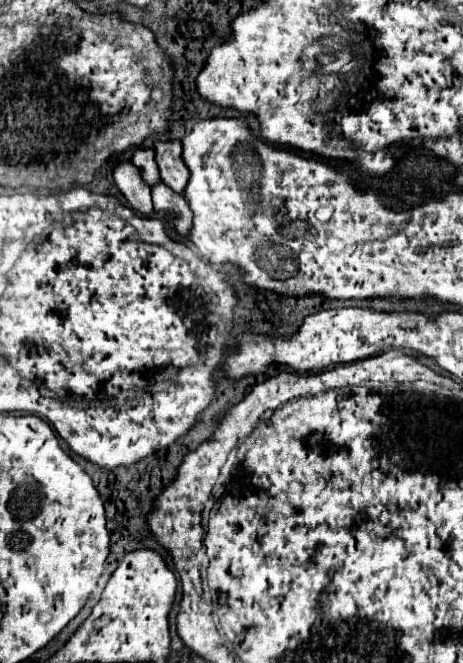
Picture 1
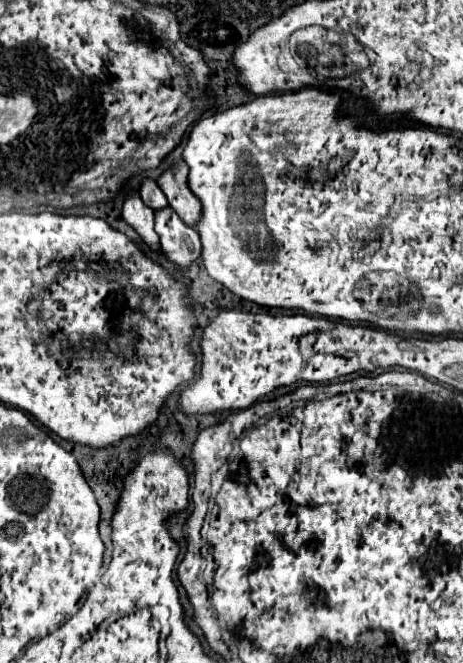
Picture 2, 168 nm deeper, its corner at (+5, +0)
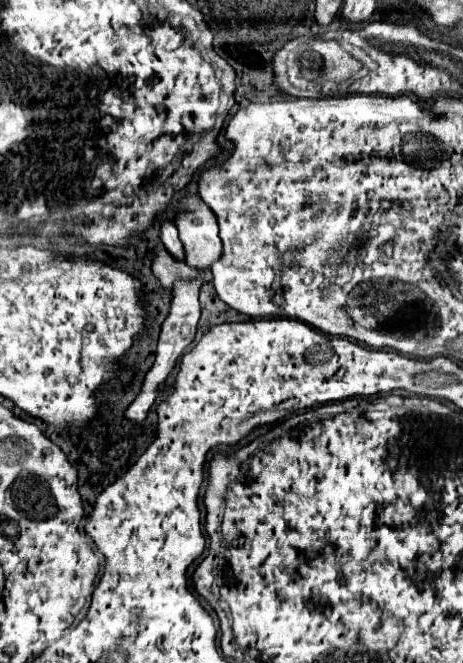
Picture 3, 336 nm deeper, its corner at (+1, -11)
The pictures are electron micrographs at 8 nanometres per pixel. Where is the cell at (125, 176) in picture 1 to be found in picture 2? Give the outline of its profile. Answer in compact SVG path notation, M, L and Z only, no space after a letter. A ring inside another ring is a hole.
M131 191L123 203L123 219L143 237L143 241L153 247L159 249L159 237L153 229L153 209L149 209L137 191Z

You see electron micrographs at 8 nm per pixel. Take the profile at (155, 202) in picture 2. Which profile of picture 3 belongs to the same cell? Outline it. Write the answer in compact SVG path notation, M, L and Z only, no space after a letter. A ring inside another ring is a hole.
M163 222L161 226L161 240L163 240L163 246L165 250L175 256L175 260L183 260L185 258L185 250L183 250L183 244L177 236L177 228L173 222Z

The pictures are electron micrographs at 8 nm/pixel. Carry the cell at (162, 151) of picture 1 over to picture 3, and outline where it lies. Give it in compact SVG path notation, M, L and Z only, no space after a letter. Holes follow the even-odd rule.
M187 196L183 208L185 212L177 216L175 224L185 246L185 262L191 268L207 270L223 252L217 220L199 196Z

